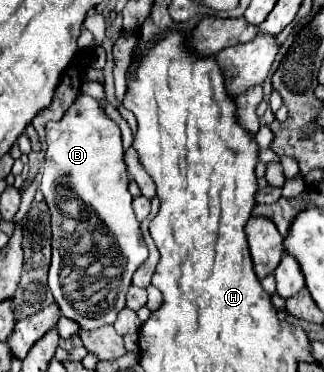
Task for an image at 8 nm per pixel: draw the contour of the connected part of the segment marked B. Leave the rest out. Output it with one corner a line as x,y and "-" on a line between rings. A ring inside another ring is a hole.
81,93
75,103
65,111
65,115
59,119
59,121
49,121
45,125
45,143
47,143
47,151
45,151
45,163
41,167
41,193
47,201
47,207
51,211
51,225
53,225
53,241
51,241
51,247
53,247
53,261
51,261
51,269
49,269
49,289
53,291
53,297
61,309
61,313
73,321
77,321
83,329
99,329
103,325
111,325
115,323
115,317
117,313
125,307
125,295
127,295
127,289
131,285
131,277
135,273
135,269
147,259
147,247
145,247
145,241
143,241
143,235
139,231
139,221
135,219
133,215
133,209
131,209
131,193
127,189
129,185
129,171
127,171
127,163
125,163
125,149
123,149
123,143
121,143
121,129
119,125
107,117
105,109
99,105
97,99

